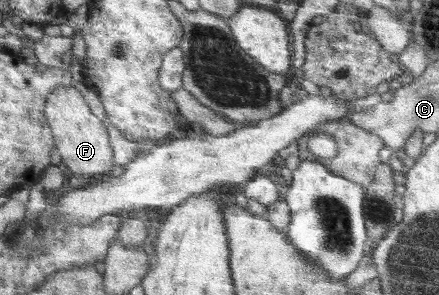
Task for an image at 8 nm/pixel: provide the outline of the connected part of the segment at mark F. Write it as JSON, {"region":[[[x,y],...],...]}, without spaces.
{"region":[[[62,86],[50,94],[47,104],[46,116],[57,140],[57,150],[70,174],[109,174],[114,165],[109,134],[104,124],[92,114],[82,94],[73,86]]]}

